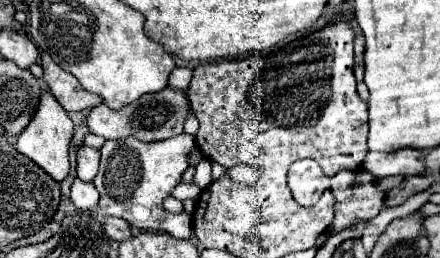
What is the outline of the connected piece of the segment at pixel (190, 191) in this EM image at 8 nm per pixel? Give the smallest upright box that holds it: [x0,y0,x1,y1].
[173,182,201,200]

